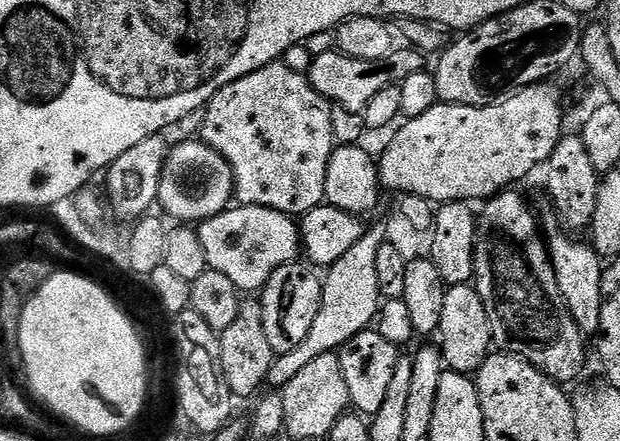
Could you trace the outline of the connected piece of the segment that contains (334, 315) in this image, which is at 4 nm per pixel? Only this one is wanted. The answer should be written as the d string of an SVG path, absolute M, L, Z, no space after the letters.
M383 222L372 224L366 229L363 238L355 242L339 261L330 267L322 279L319 313L315 316L307 337L295 350L280 353L268 371L266 387L272 391L283 390L304 366L325 353L338 351L358 333L366 331L380 311L381 291L376 281L376 255L379 246L388 241L389 228Z

